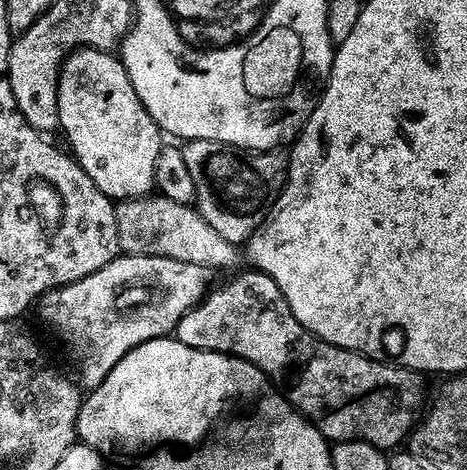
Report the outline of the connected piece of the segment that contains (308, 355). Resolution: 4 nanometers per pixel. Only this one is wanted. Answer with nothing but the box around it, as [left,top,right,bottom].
[175,271,426,451]

